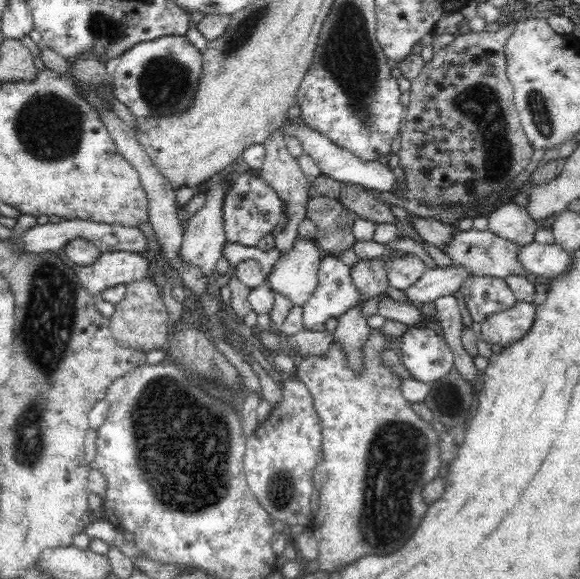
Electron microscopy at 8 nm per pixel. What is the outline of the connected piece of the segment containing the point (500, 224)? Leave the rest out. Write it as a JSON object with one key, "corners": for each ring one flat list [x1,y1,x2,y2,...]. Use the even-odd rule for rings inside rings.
{"corners":[[504,202,496,212,490,216,490,232,506,238,514,244,526,246,534,242,534,234,540,228,532,216,526,212,524,206,518,206,516,202]]}

